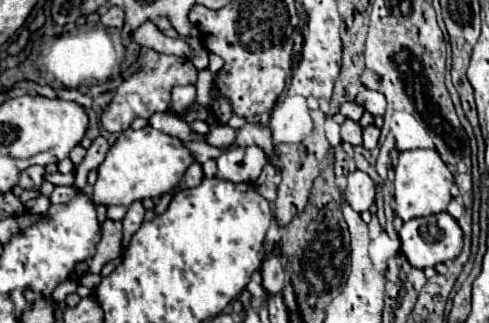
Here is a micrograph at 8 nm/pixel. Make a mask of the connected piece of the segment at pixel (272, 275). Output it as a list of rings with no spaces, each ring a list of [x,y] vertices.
[[[272,252],[262,262],[262,288],[268,294],[280,294],[282,286],[284,286],[284,268],[280,258]]]

